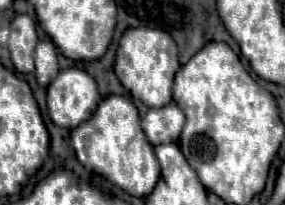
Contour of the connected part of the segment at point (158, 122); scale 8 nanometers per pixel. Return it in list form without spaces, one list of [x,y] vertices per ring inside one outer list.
[[[176,103],[158,109],[148,109],[146,117],[142,119],[142,129],[152,145],[178,141],[182,127],[184,127],[184,113],[180,113]]]

